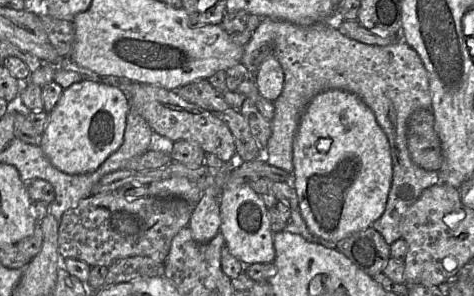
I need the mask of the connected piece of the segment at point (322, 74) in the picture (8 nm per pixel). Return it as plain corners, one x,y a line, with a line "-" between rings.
263,18
252,33
251,39
243,47
241,63
254,76
257,75
261,60
267,57
265,54
257,54
257,49
262,45
271,46
269,55
273,55
280,63
284,72
284,85
280,96
273,102
275,112
270,121
271,137
264,153
261,154
261,160
291,174
293,172
292,145
294,136
300,118
310,101
319,93
335,88
355,94
373,112
390,146
393,169
392,183
385,210
381,217
373,222
372,228
377,230
386,243
391,246
402,236
400,222
409,207
415,203
425,189
439,183
438,172
427,171
416,165
412,161
407,147
408,118
418,109
430,110
431,108
429,77
418,54
402,38
387,46
368,45
355,41
341,34
335,27
335,21
322,21
309,26
300,26
284,20

